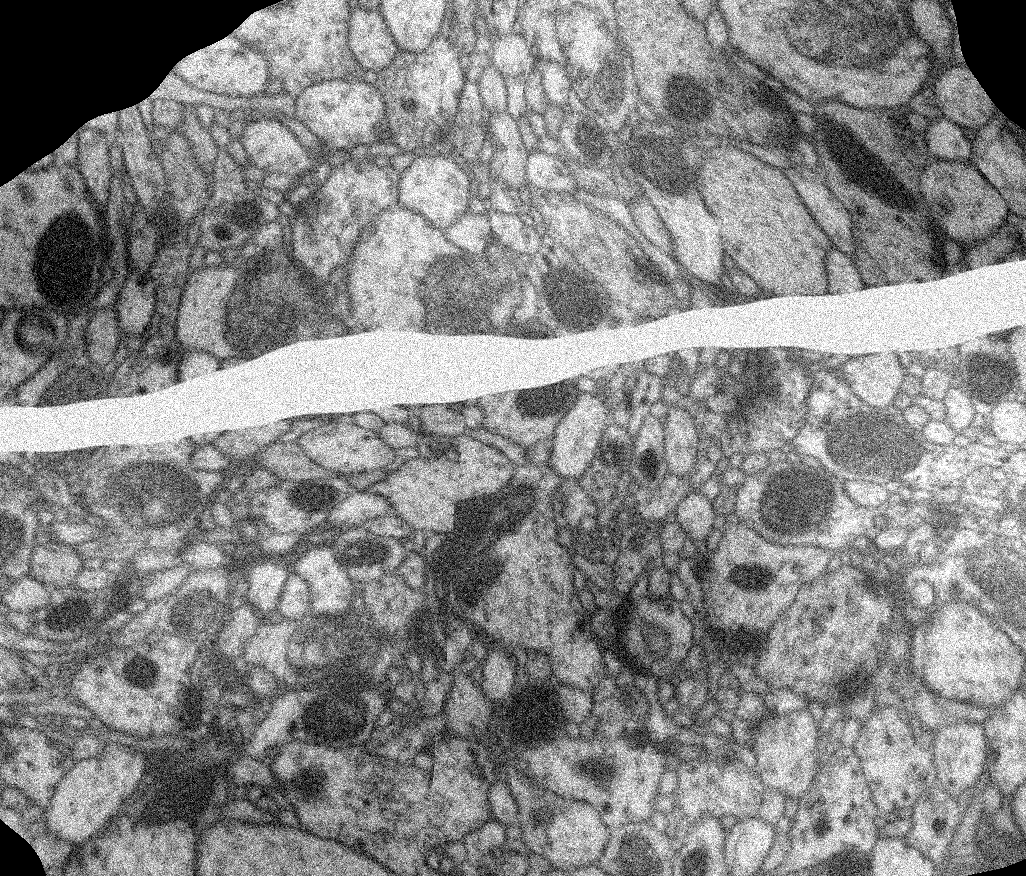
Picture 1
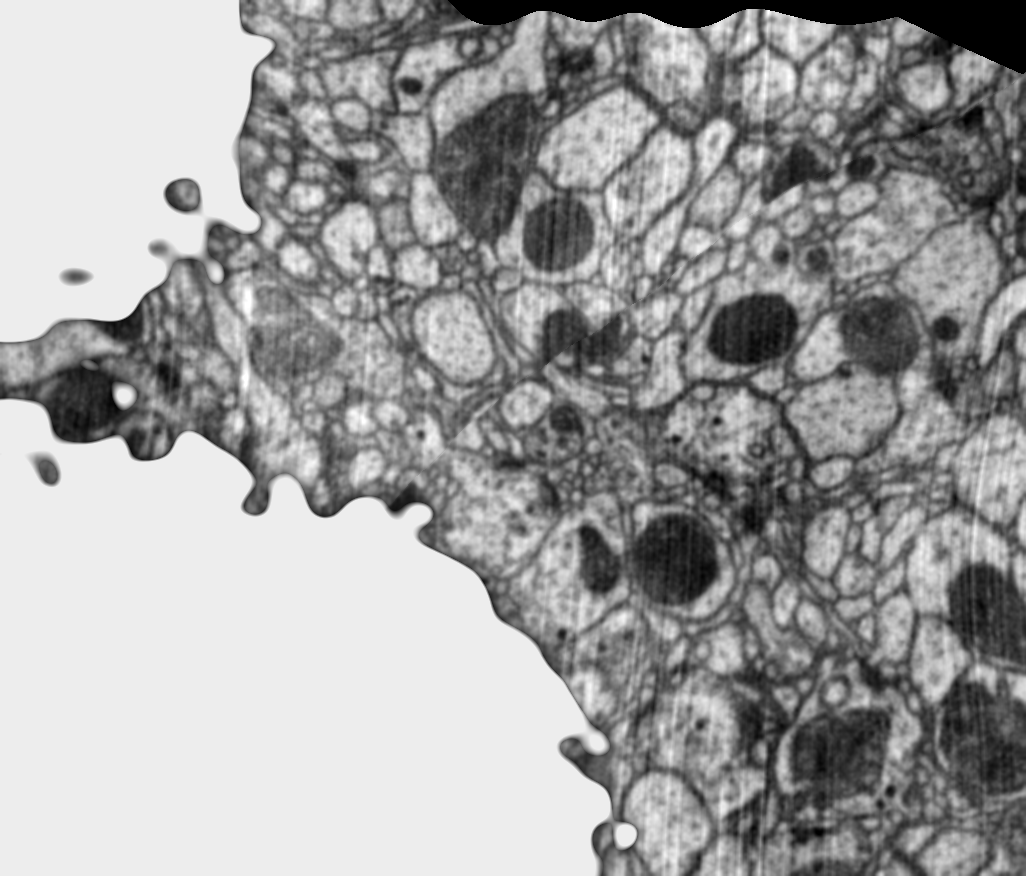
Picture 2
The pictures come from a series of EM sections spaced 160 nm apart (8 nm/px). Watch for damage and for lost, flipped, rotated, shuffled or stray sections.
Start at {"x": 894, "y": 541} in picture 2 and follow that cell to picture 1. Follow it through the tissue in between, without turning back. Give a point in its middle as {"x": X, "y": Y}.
{"x": 959, "y": 414}

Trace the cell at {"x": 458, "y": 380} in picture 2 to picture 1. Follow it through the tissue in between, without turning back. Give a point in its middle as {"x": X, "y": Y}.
{"x": 438, "y": 494}

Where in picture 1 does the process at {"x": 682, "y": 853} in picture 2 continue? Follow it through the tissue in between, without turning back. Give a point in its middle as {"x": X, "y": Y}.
{"x": 961, "y": 651}

